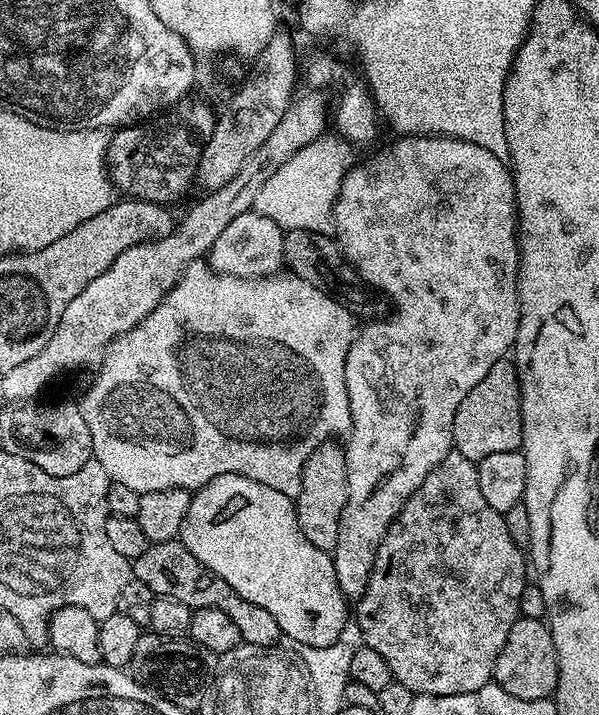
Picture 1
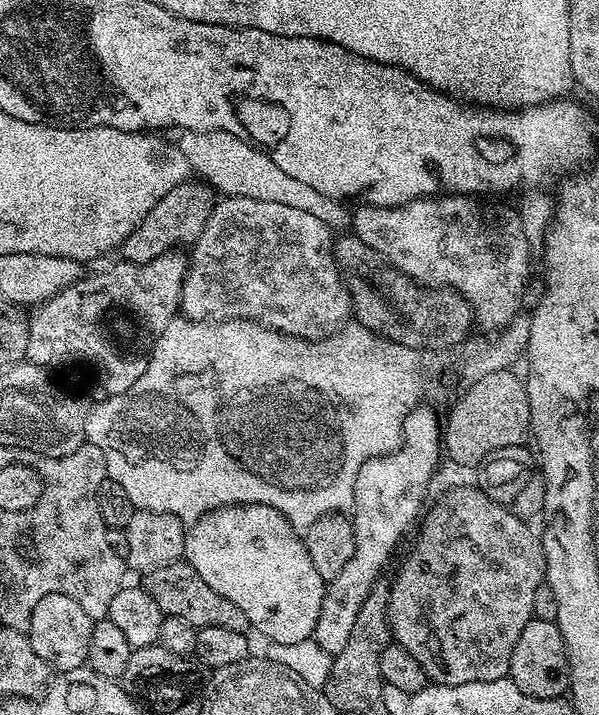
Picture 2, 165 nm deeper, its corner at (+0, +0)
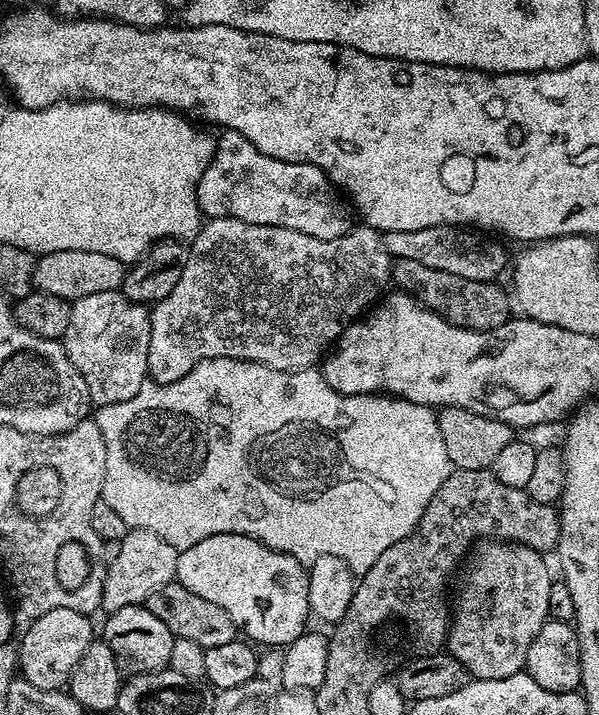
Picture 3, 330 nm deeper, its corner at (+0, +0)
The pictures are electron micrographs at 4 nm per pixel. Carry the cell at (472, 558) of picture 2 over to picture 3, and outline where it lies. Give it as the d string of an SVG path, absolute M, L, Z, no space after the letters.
M495 538L481 543L471 553L467 561L468 569L467 564L463 569L465 572L464 581L460 584L460 597L456 600L456 608L454 604L450 627L446 633L447 651L465 667L469 677L493 680L510 678L525 671L524 663L530 650L530 642L538 638L538 630L542 630L542 626L550 619L550 586L554 582L554 576L548 573L548 564L544 560L547 559L530 546Z

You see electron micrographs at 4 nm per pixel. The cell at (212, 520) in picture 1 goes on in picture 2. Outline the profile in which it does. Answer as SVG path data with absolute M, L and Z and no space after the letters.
M231 504L229 508L219 508L200 520L193 520L184 533L183 559L217 594L222 594L229 602L234 602L242 614L246 614L249 625L257 628L272 644L302 642L311 637L322 610L325 580L314 570L310 554L297 529L274 506L261 504Z

